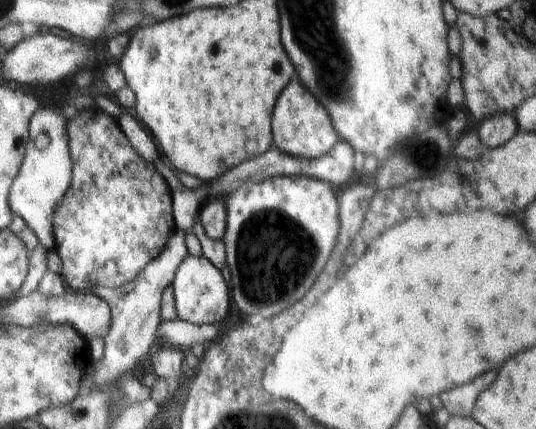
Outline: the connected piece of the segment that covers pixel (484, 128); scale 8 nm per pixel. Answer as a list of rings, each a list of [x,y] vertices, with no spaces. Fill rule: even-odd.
[[[494,114],[482,121],[477,136],[486,148],[497,148],[510,141],[519,129],[515,116]]]

